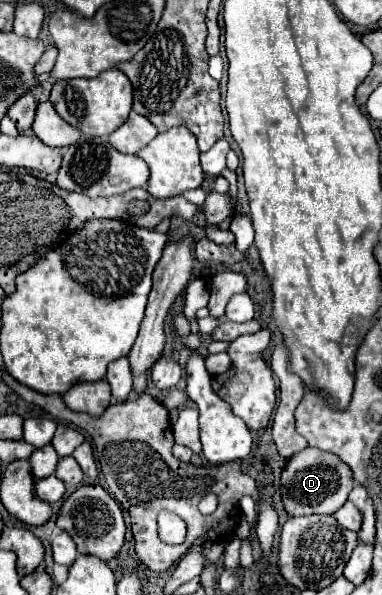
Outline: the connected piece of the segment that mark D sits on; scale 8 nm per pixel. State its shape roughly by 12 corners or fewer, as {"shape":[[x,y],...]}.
{"shape":[[304,448],[280,478],[290,516],[334,514],[354,476],[332,452]]}

